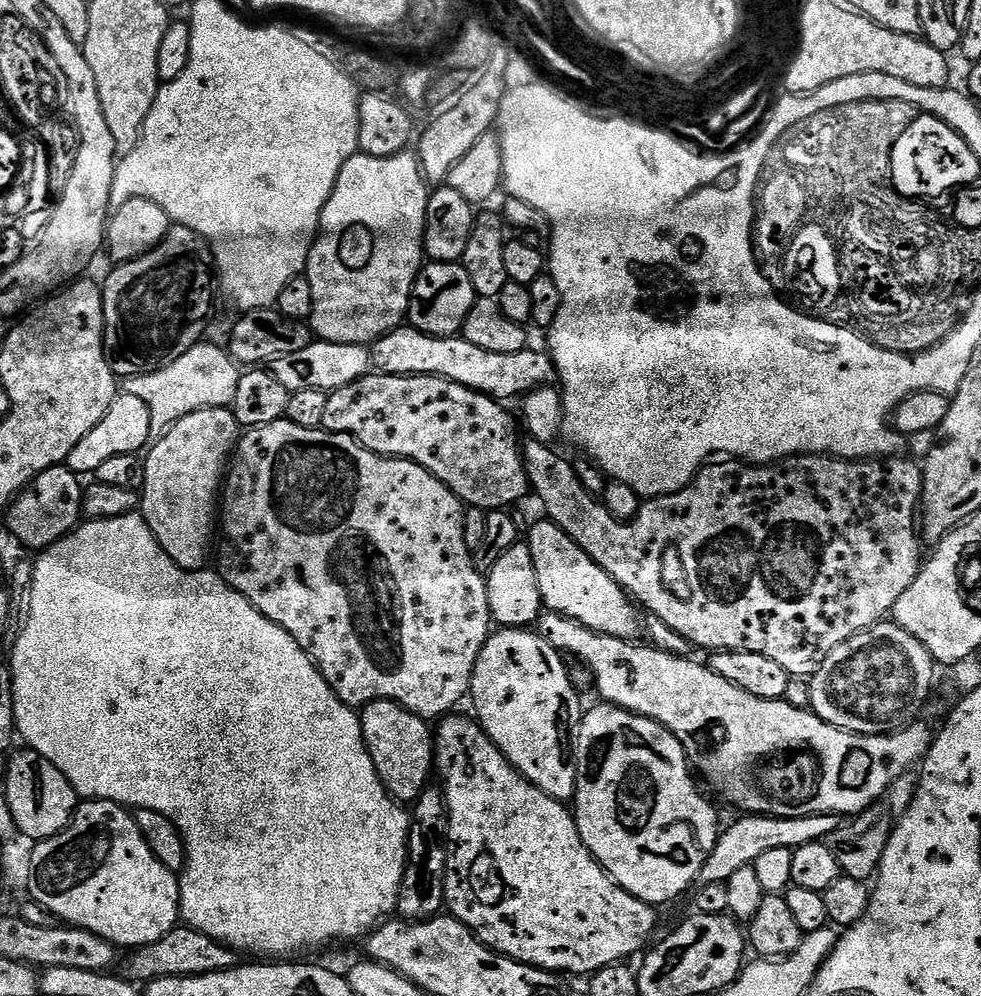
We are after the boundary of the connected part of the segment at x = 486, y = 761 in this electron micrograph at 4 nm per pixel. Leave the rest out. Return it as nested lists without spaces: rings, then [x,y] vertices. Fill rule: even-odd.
[[[449,714],[443,717],[434,728],[434,772],[437,777],[440,775],[441,782],[439,781],[439,783],[442,785],[444,793],[444,806],[448,809],[446,840],[450,847],[447,849],[448,865],[444,879],[444,902],[447,911],[454,919],[462,921],[471,932],[475,932],[476,937],[487,948],[494,949],[501,956],[509,956],[523,964],[531,964],[533,968],[543,968],[545,972],[591,974],[611,964],[627,961],[629,959],[627,956],[632,956],[635,952],[643,953],[649,947],[648,939],[651,938],[652,931],[656,928],[657,909],[644,900],[639,900],[634,894],[630,894],[605,872],[604,867],[599,864],[592,856],[590,849],[582,842],[575,815],[570,811],[567,803],[550,798],[550,794],[538,790],[538,786],[531,784],[500,753],[498,746],[484,733],[484,729],[475,719],[467,720],[464,716],[456,715]]]

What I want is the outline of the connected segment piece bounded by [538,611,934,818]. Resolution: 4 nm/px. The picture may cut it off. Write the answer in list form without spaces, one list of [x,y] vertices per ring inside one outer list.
[[[545,611],[540,616],[538,634],[553,644],[557,652],[568,658],[573,656],[587,669],[595,690],[600,691],[601,701],[657,720],[663,728],[670,729],[678,742],[682,742],[684,753],[698,772],[700,767],[701,774],[744,814],[782,818],[839,814],[851,818],[877,803],[887,793],[890,782],[905,775],[912,767],[915,769],[927,756],[934,739],[933,729],[928,729],[921,722],[913,722],[883,736],[860,736],[856,732],[835,728],[815,712],[789,704],[787,699],[767,700],[746,694],[746,690],[714,674],[707,663],[699,664],[688,656],[675,656],[651,646],[643,648],[640,642],[583,628],[578,622],[557,612]]]

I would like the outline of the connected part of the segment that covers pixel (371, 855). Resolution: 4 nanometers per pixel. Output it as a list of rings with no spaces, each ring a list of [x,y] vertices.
[[[143,515],[119,516],[109,520],[88,520],[81,523],[75,532],[62,537],[57,544],[43,549],[35,557],[33,570],[33,586],[28,598],[27,616],[22,621],[20,637],[12,648],[10,655],[10,667],[12,670],[12,693],[14,694],[14,718],[16,719],[15,731],[25,740],[27,747],[33,752],[42,754],[42,758],[49,760],[64,777],[70,782],[70,786],[76,791],[77,797],[84,800],[109,800],[115,804],[123,804],[129,810],[145,808],[146,810],[158,810],[158,814],[166,814],[184,839],[186,846],[186,862],[183,872],[179,873],[180,881],[180,919],[187,927],[198,930],[210,938],[214,938],[220,944],[226,944],[229,948],[236,949],[237,953],[253,952],[256,958],[288,958],[291,952],[300,952],[303,948],[320,948],[323,944],[332,944],[335,940],[356,940],[367,937],[373,928],[377,927],[385,918],[391,917],[396,912],[396,903],[400,893],[400,883],[404,877],[404,865],[408,862],[408,829],[410,827],[410,812],[403,803],[394,800],[386,790],[386,786],[378,778],[378,770],[374,770],[374,762],[370,758],[368,748],[364,744],[364,735],[360,725],[359,715],[349,708],[334,694],[334,690],[326,682],[326,678],[320,673],[316,663],[309,658],[302,646],[294,642],[294,638],[282,626],[270,622],[270,618],[262,615],[253,604],[242,594],[238,594],[228,586],[215,571],[201,570],[188,572],[180,568],[162,550],[162,546],[154,538],[150,526],[144,521]]]

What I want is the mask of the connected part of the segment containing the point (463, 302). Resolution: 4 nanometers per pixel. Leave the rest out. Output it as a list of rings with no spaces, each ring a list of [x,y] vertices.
[[[428,262],[416,276],[406,320],[411,327],[431,336],[458,336],[463,333],[466,314],[470,314],[477,298],[474,282],[470,282],[463,263]]]

